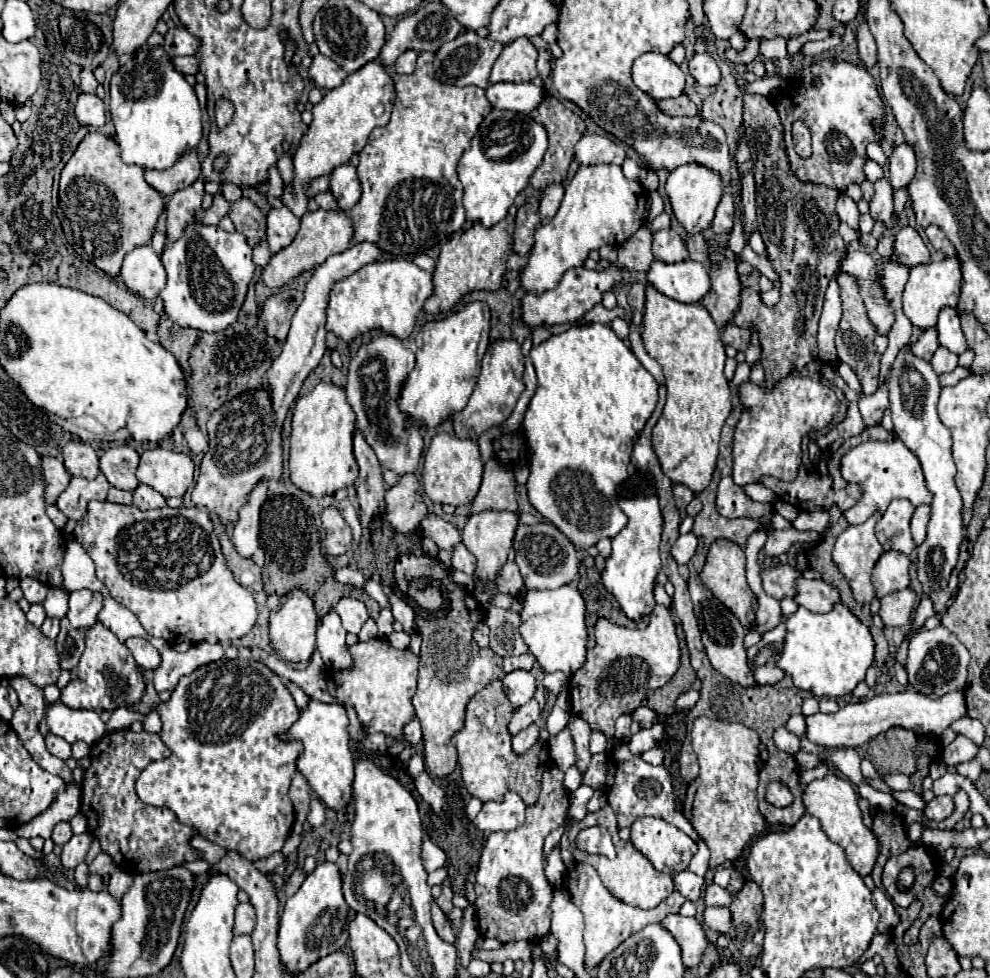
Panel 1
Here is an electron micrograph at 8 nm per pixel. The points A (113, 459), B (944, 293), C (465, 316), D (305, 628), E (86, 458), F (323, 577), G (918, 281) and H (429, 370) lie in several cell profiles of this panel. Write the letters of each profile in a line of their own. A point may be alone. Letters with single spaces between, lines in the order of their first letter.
A
B G
C H
D
E
F

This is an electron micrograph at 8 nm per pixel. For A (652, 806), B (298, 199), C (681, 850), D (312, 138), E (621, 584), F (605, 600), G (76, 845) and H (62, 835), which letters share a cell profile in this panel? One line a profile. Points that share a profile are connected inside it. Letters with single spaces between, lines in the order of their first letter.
A
B D
C
E
F
G
H

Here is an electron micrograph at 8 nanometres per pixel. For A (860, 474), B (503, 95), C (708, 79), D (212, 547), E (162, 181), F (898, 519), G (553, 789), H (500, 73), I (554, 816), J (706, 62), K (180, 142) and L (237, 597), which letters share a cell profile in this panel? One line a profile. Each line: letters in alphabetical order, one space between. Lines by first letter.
A
B
C J
D L
E
F
G I
H
K

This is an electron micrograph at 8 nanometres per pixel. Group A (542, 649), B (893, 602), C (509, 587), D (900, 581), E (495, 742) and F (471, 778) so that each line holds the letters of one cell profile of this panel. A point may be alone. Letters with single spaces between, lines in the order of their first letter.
A
B
C
D
E F

